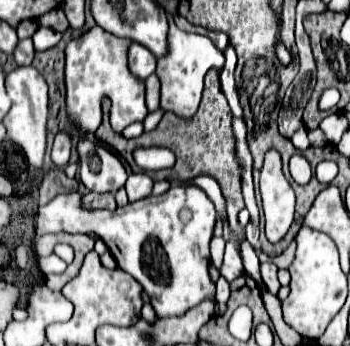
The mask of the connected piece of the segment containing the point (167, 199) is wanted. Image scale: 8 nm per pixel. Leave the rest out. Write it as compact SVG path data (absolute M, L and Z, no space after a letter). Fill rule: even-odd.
M170 187L158 197L150 195L116 211L88 211L80 203L80 193L60 195L54 199L54 205L64 205L60 231L98 233L116 257L120 269L130 273L144 287L158 317L186 313L192 305L204 301L204 297L214 297L214 283L208 277L208 243L216 225L216 209L200 187Z

